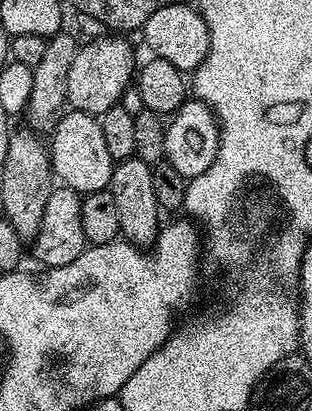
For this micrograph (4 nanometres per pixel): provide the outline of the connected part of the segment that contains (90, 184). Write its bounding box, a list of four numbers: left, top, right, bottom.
[47,110,115,193]

